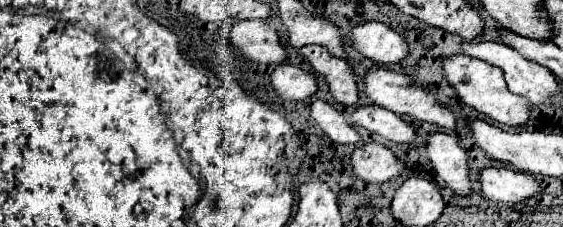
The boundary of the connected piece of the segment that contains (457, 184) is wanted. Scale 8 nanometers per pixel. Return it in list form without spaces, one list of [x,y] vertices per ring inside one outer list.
[[[429,134],[427,152],[437,176],[447,182],[447,186],[457,196],[471,196],[473,184],[469,178],[467,152],[459,146],[457,136],[451,134]]]

